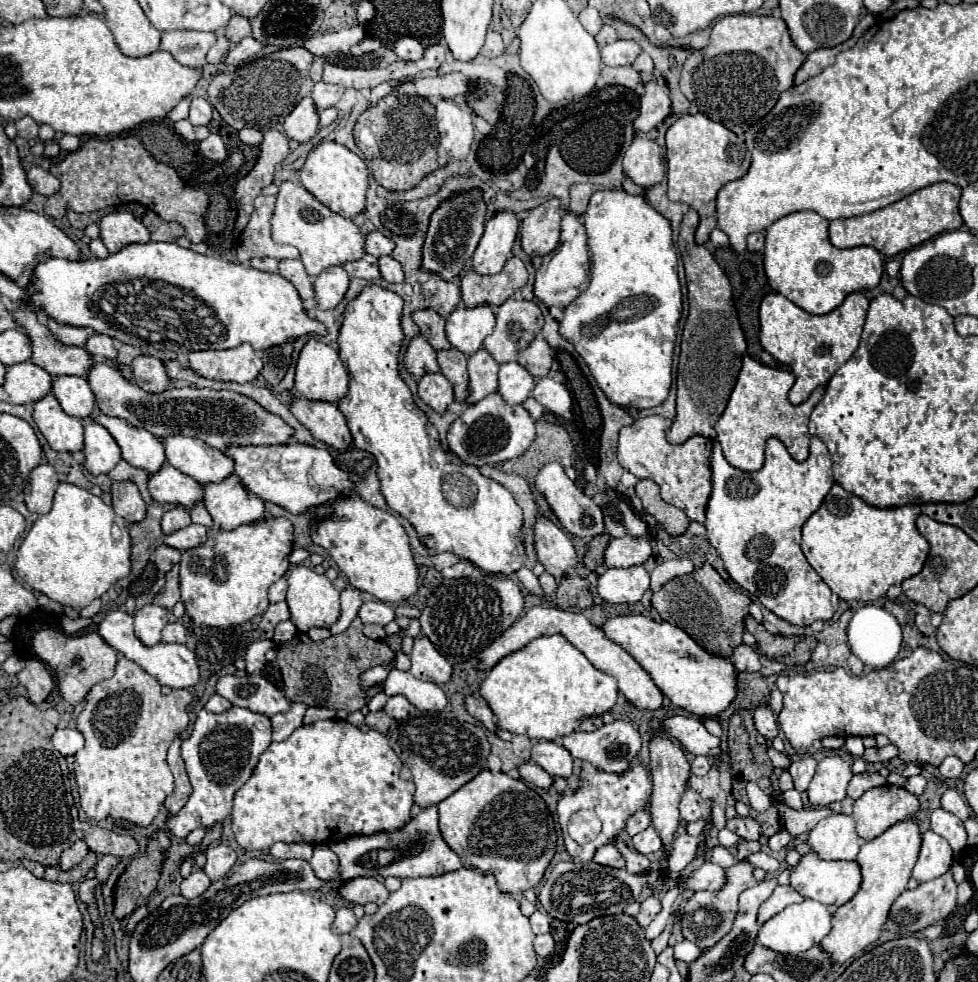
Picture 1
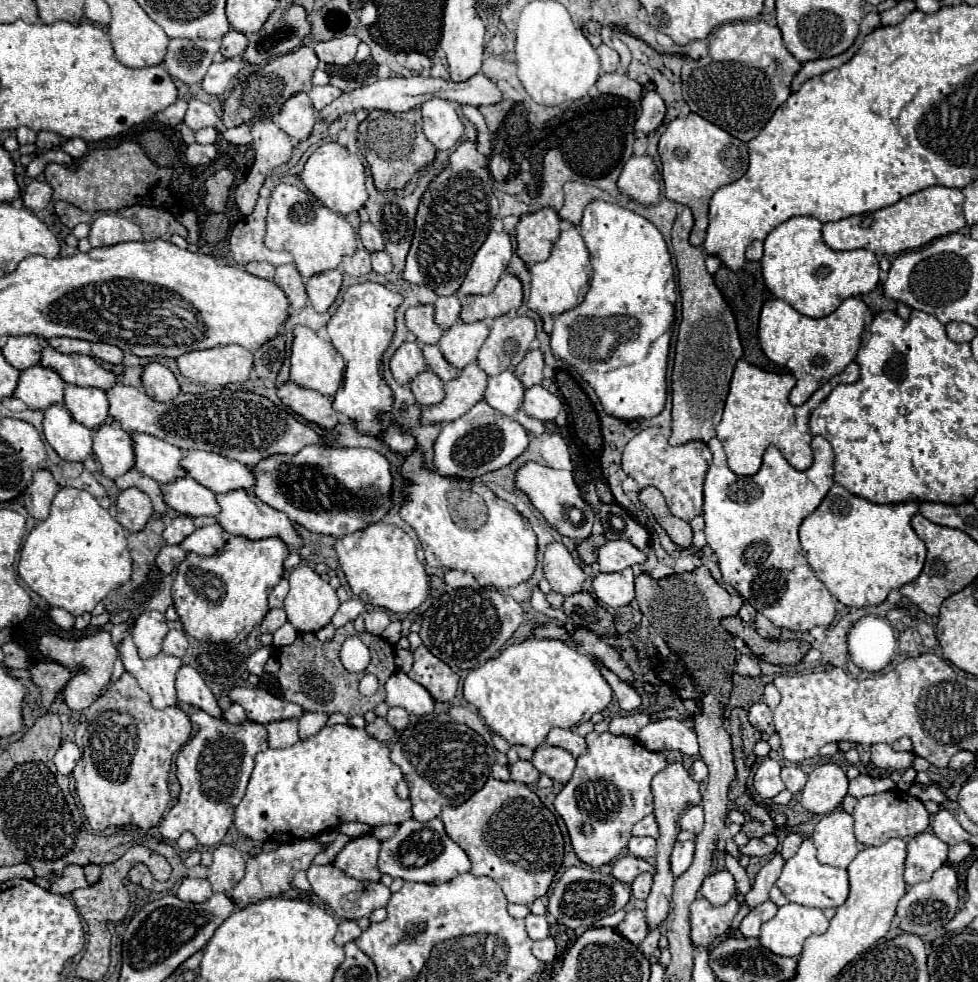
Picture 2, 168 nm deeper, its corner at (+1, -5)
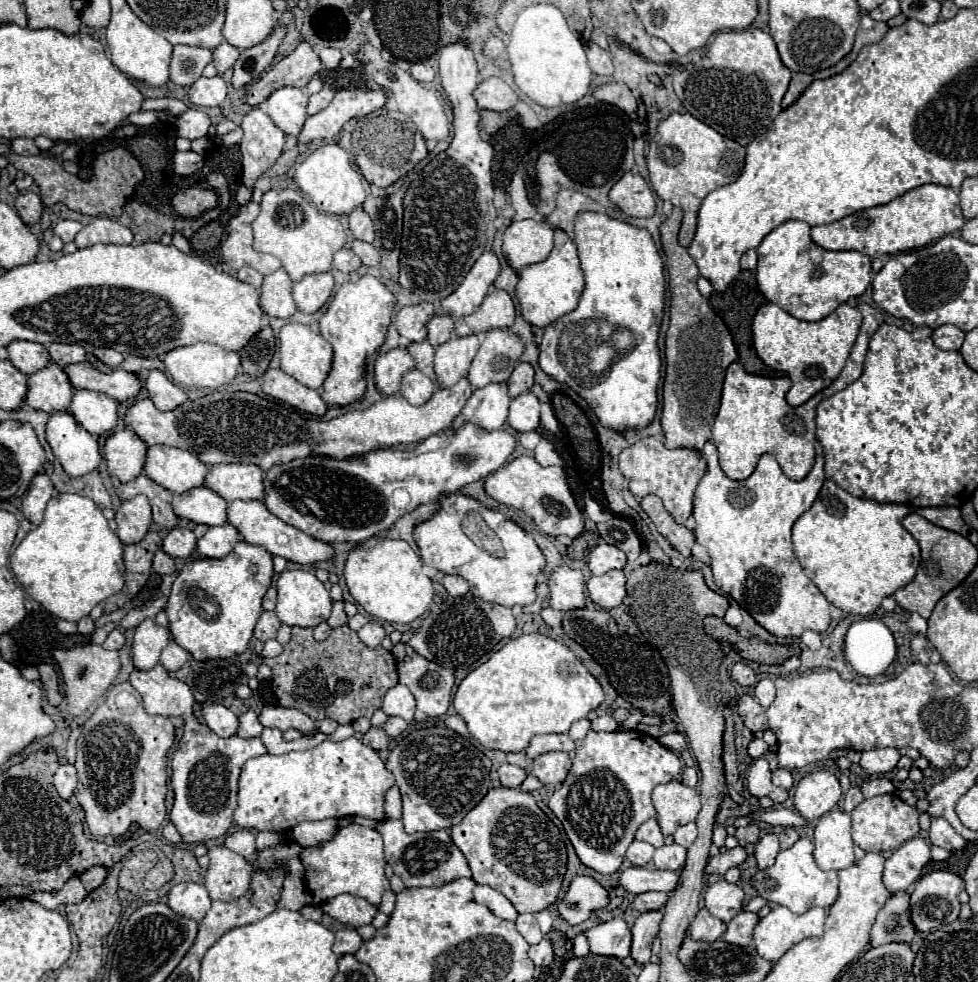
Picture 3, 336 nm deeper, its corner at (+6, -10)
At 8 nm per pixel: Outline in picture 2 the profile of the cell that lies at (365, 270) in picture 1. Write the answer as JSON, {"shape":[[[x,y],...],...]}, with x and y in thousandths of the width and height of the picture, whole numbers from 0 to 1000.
{"shape":[[[367,254],[363,260],[359,262],[351,262],[351,276],[361,280],[361,282],[369,282],[379,278],[379,262],[375,258],[375,254]]]}

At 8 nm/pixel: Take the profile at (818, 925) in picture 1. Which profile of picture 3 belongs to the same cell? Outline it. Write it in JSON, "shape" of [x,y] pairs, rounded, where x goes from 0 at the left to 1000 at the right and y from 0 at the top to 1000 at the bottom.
{"shape":[[[793,923],[785,933],[777,935],[771,945],[771,963],[775,971],[785,980],[806,969],[812,961],[828,953],[840,953],[845,927],[830,923],[822,931],[812,931],[802,923]]]}

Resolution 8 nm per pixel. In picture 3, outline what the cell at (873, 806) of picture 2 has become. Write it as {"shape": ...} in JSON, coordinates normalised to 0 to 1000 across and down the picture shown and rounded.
{"shape":[[[902,809],[879,817],[871,827],[871,855],[883,868],[902,868],[916,866],[926,855],[935,853],[941,847],[939,841],[939,825],[922,817],[916,809]]]}

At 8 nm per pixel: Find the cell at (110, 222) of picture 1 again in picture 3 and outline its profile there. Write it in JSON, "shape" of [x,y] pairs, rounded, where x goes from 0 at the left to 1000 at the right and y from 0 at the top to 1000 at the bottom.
{"shape":[[[102,220],[96,226],[92,226],[90,230],[86,230],[76,242],[76,248],[80,253],[88,253],[88,251],[100,248],[100,246],[135,248],[135,236],[129,230],[121,228],[119,224],[115,224],[110,220]]]}

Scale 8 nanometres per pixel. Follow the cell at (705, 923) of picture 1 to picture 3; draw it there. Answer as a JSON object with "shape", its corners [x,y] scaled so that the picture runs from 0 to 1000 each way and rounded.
{"shape":[[[718,925],[710,939],[706,941],[706,951],[710,957],[718,957],[718,959],[730,959],[734,957],[738,951],[742,949],[742,941],[734,935],[730,935],[722,925]]]}

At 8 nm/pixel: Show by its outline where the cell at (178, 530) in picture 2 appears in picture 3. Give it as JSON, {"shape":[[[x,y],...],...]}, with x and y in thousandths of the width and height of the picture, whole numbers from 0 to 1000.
{"shape":[[[180,536],[174,540],[174,544],[166,552],[166,560],[176,568],[192,568],[196,560],[200,558],[200,546],[194,538]]]}

